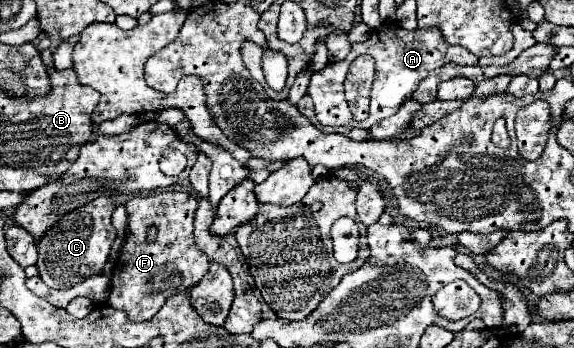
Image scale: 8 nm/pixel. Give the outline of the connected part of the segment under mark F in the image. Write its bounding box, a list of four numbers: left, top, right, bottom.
[107,191,209,323]

